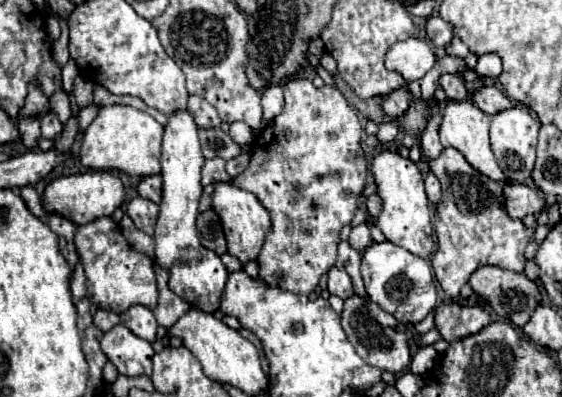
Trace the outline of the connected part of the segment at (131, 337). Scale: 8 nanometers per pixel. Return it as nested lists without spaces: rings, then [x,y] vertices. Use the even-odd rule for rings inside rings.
[[[114,325],[108,333],[102,337],[102,351],[106,357],[116,365],[116,369],[122,375],[128,375],[128,371],[134,371],[132,367],[128,369],[128,361],[136,361],[142,369],[138,375],[152,375],[152,357],[154,349],[150,343],[134,335],[128,327],[124,325]]]

